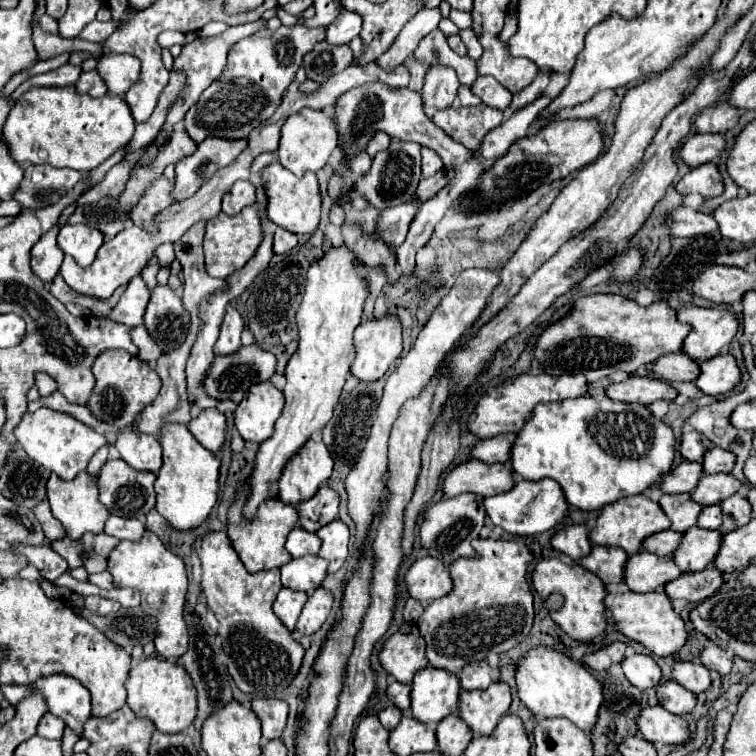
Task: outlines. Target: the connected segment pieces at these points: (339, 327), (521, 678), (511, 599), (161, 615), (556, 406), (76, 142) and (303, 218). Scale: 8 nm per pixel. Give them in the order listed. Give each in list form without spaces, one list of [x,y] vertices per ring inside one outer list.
[[[330,246],[324,256],[308,270],[306,292],[296,312],[300,346],[286,366],[284,386],[284,410],[274,426],[274,434],[258,448],[256,466],[250,476],[252,492],[244,506],[244,514],[252,518],[266,498],[278,494],[278,478],[284,464],[296,454],[296,450],[316,432],[322,430],[332,418],[334,406],[340,398],[346,374],[350,372],[354,358],[354,330],[362,322],[364,302],[370,296],[368,282],[358,276],[356,254],[346,246]]]
[[[536,646],[528,650],[518,662],[516,662],[516,686],[518,696],[522,704],[538,718],[548,716],[564,716],[570,722],[574,722],[578,728],[590,732],[598,708],[602,704],[602,686],[600,682],[580,664],[568,658],[566,654],[554,650]]]
[[[476,538],[472,542],[478,558],[460,558],[450,566],[452,576],[452,590],[450,594],[434,600],[426,606],[422,616],[418,618],[418,630],[426,640],[426,656],[434,668],[444,668],[452,674],[458,674],[462,666],[468,662],[484,660],[488,652],[502,654],[516,644],[520,644],[532,628],[534,620],[534,606],[532,606],[532,592],[526,582],[526,566],[530,562],[530,550],[522,542],[504,542],[492,538]]]
[[[148,528],[140,542],[120,540],[118,546],[108,556],[108,572],[114,578],[116,588],[136,588],[142,594],[142,610],[146,616],[156,620],[156,652],[166,660],[176,660],[188,650],[188,628],[184,622],[184,604],[188,578],[184,562],[164,548],[160,538]]]
[[[580,396],[536,406],[536,410],[532,410],[532,418],[528,418],[528,422],[524,422],[516,432],[510,460],[514,472],[524,480],[556,480],[564,490],[568,506],[578,510],[600,510],[624,496],[642,494],[646,488],[656,484],[672,466],[674,444],[672,428],[662,420],[656,420],[646,406],[614,402],[610,398],[596,400],[592,396]]]
[[[34,86],[24,92],[10,110],[4,124],[4,136],[10,142],[12,156],[20,164],[50,164],[54,168],[90,172],[132,138],[134,126],[132,112],[120,96],[92,98],[88,94],[76,94],[74,86]]]
[[[274,162],[262,170],[262,182],[268,190],[268,218],[294,234],[312,234],[320,222],[320,206],[322,196],[318,190],[318,178],[316,174],[304,174],[304,178],[296,178],[292,172],[288,172],[280,162]]]

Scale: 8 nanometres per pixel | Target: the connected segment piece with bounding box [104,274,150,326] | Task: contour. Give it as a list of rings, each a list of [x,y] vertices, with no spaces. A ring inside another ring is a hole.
[[[138,274],[136,278],[132,278],[132,282],[126,288],[126,292],[122,294],[120,302],[104,318],[126,324],[126,326],[140,326],[148,298],[150,298],[150,290],[146,288],[142,276]]]

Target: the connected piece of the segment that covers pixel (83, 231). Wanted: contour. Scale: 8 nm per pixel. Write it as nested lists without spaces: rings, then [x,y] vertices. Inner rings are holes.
[[[68,224],[58,234],[58,246],[64,250],[64,254],[70,254],[80,266],[90,266],[94,262],[102,242],[104,234],[86,224]]]

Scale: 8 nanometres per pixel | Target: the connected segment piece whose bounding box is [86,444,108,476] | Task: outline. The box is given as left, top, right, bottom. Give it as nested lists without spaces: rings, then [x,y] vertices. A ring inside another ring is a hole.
[[[106,444],[104,448],[100,448],[100,450],[92,456],[92,460],[88,462],[86,472],[88,472],[88,474],[92,474],[92,476],[98,476],[100,468],[104,466],[104,462],[106,462],[106,460],[108,460],[108,444]]]

